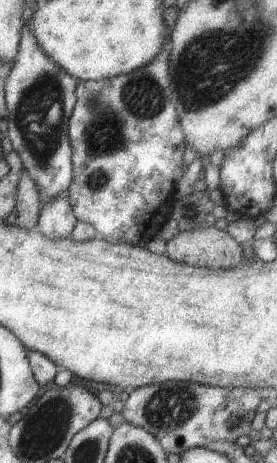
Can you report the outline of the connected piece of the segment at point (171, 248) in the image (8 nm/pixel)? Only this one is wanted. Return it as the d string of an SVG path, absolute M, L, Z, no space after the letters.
M208 225L193 231L179 232L166 243L166 254L177 263L213 270L233 269L245 260L243 245L235 241L229 233Z

